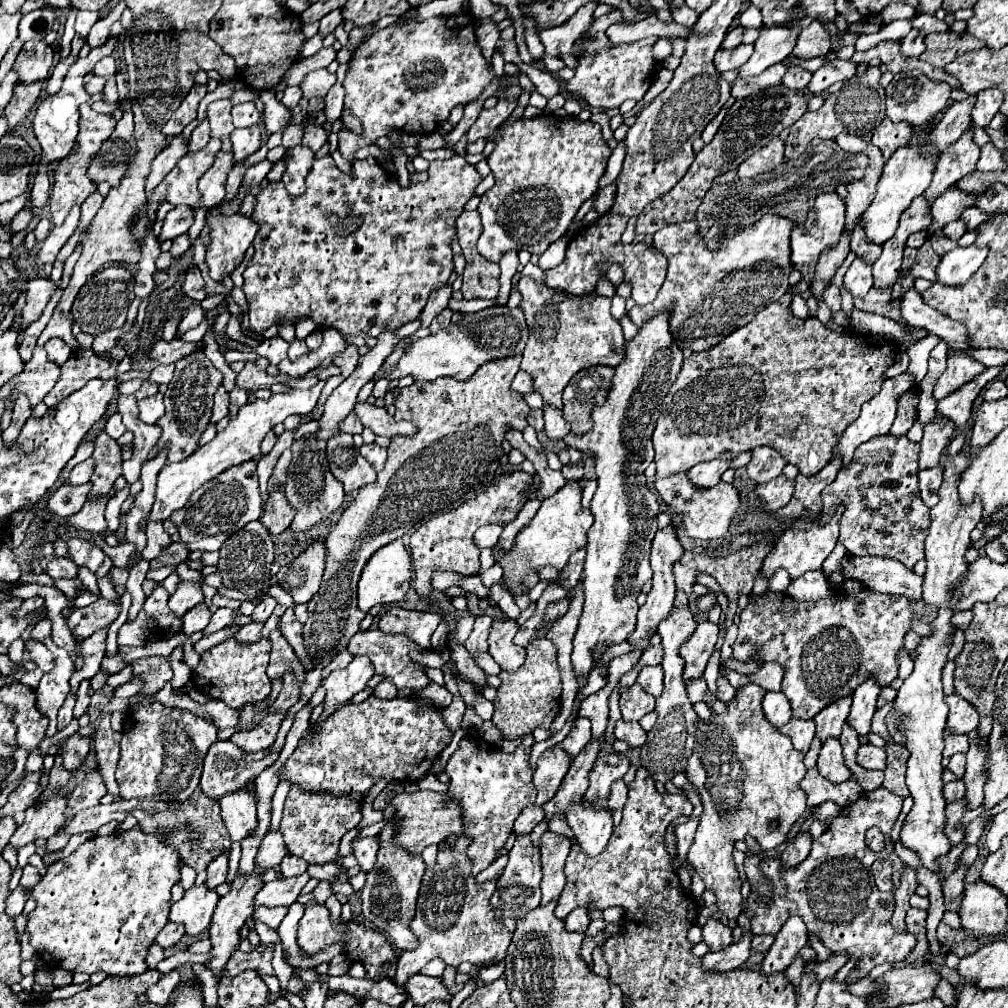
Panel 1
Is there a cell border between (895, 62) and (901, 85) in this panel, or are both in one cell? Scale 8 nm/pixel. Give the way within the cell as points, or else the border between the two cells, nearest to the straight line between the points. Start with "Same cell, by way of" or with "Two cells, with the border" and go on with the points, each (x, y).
Two cells, with the border (895, 74), (917, 70), (924, 73), (929, 79), (936, 80), (936, 82), (948, 83), (952, 88)

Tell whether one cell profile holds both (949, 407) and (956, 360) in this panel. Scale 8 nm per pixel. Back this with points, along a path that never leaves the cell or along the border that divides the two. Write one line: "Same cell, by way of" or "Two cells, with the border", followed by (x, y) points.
Two cells, with the border (938, 402), (947, 397), (947, 395), (964, 387), (965, 383), (970, 383), (973, 379), (978, 378), (986, 368)

